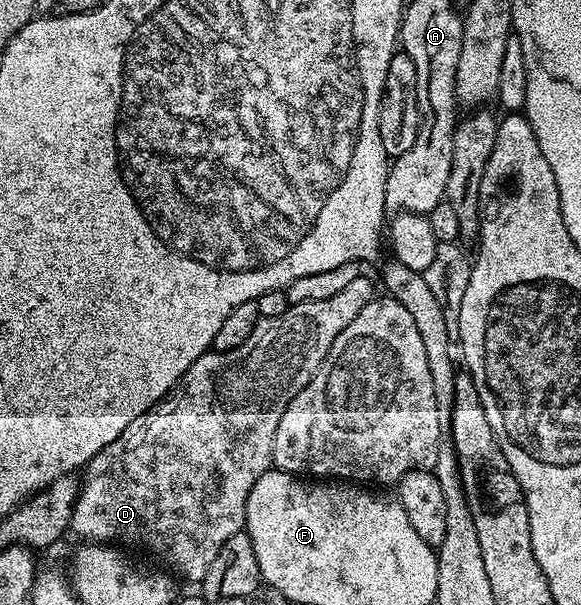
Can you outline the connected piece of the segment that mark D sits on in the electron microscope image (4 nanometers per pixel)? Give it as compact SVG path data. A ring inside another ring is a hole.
M362 275L356 277L347 287L343 287L343 291L338 291L335 295L331 295L331 299L318 299L316 303L299 303L298 305L290 305L287 311L283 311L283 315L275 315L274 317L263 317L258 320L255 331L251 331L251 335L247 335L247 343L243 343L239 347L235 347L226 353L210 351L205 353L199 359L195 359L195 363L191 363L191 367L184 373L181 380L173 386L165 398L157 405L153 406L148 413L144 413L135 423L131 423L131 427L127 427L127 431L123 431L123 435L119 435L119 439L115 439L115 443L111 443L107 447L103 447L103 451L99 451L99 455L92 457L83 470L83 480L80 482L77 491L77 502L73 504L73 520L71 522L72 532L78 533L85 543L121 543L117 541L126 541L129 545L150 545L159 556L165 561L170 561L187 580L193 583L199 583L207 575L207 567L211 567L211 562L215 559L215 555L219 555L219 551L223 548L223 543L227 543L227 539L231 539L231 535L242 532L245 528L245 512L247 511L247 495L251 495L251 487L255 487L255 479L259 479L259 475L263 475L273 465L273 448L275 447L275 430L279 427L279 419L283 419L283 411L287 411L287 407L295 399L295 395L299 395L299 391L303 391L303 387L307 387L307 383L311 383L311 379L315 375L315 371L323 363L323 359L327 355L327 351L331 351L331 343L335 343L335 339L339 339L339 331L343 331L343 327L347 327L347 323L351 323L351 319L355 319L355 315L359 315L359 311L363 311L363 307L369 301L374 300L373 285L367 279L368 276Z

